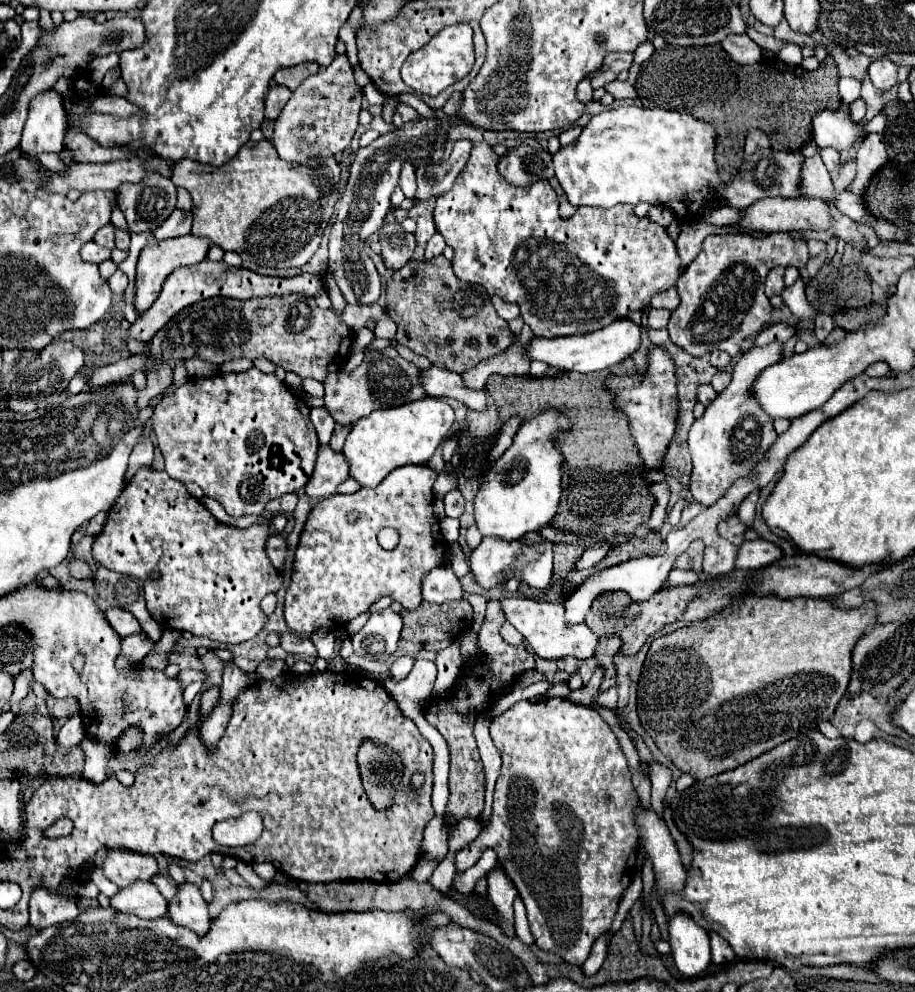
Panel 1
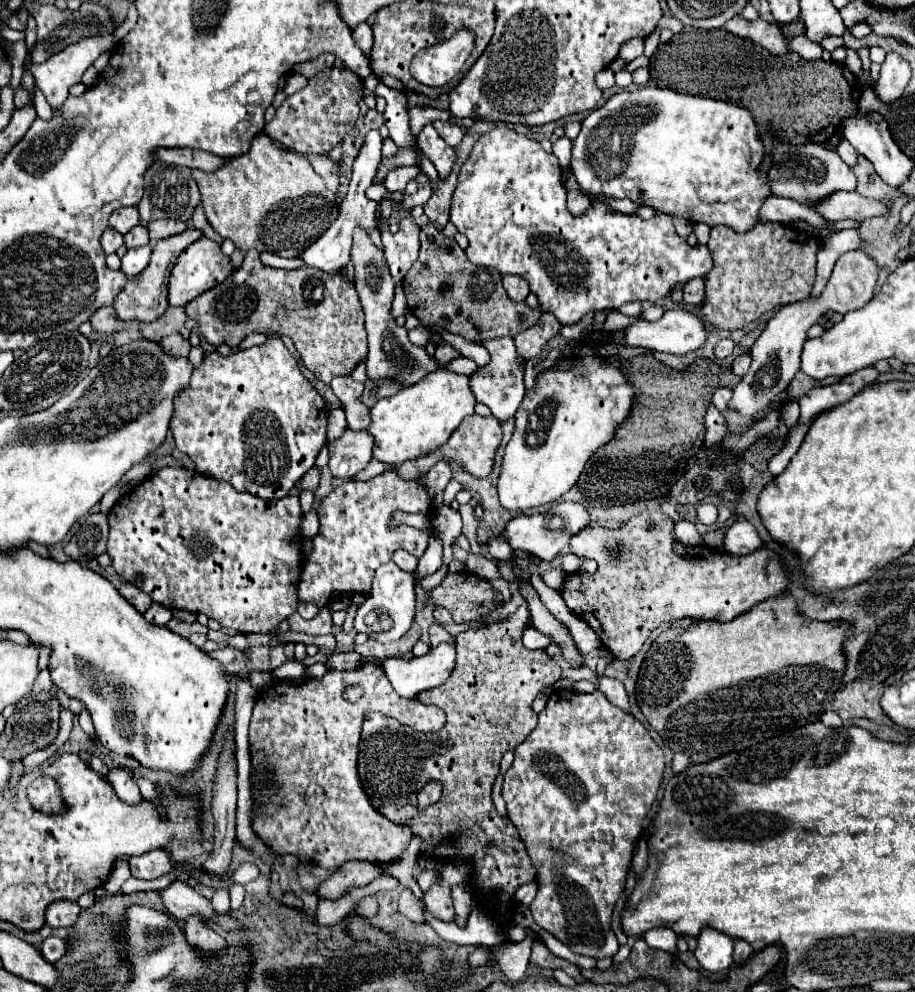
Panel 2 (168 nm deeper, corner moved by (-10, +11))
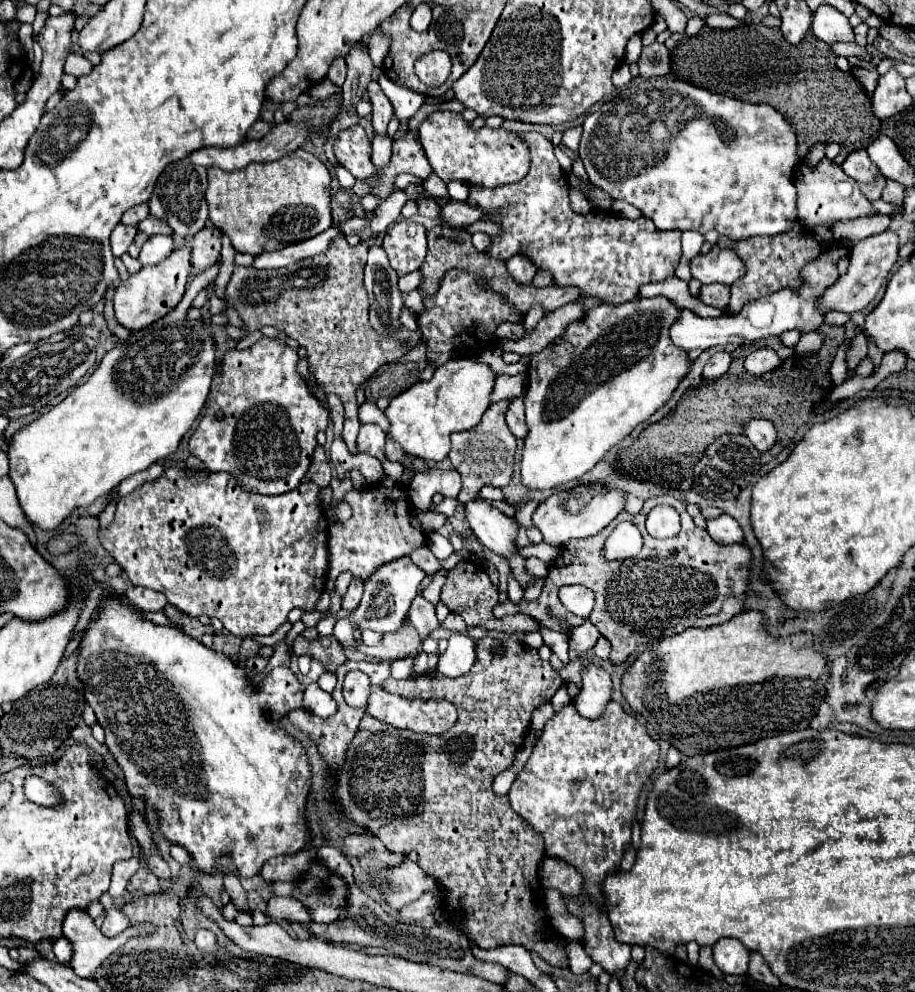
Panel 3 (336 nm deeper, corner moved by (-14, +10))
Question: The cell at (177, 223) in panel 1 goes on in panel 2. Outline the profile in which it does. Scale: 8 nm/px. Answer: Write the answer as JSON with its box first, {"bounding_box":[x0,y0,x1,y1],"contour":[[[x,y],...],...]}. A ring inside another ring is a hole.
{"bounding_box":[146,220,186,242],"contour":[[[154,220],[146,224],[150,240],[158,242],[162,238],[170,238],[174,234],[180,234],[186,230],[186,222],[174,222],[174,220]]]}

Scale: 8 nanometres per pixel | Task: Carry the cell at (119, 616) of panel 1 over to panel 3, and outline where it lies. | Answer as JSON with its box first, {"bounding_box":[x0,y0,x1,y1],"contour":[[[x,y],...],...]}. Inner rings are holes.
{"bounding_box":[124,587,166,611],"contour":[[[128,587],[124,593],[126,599],[138,607],[140,611],[160,611],[166,607],[166,597],[162,593],[156,593],[152,589],[142,589],[142,587]]]}

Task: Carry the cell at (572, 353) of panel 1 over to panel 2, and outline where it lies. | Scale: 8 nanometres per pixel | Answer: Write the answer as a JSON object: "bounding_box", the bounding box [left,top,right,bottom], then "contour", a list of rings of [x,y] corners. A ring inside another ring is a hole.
{"bounding_box":[626,308,708,356],"contour":[[[684,308],[666,310],[664,316],[658,322],[638,320],[632,326],[626,328],[626,340],[628,340],[626,344],[628,346],[644,346],[644,348],[652,348],[652,350],[658,350],[658,352],[678,354],[678,356],[684,356],[684,354],[704,346],[706,336],[708,336],[706,322],[700,316],[696,316],[696,314],[692,314],[692,312],[684,310]]]}

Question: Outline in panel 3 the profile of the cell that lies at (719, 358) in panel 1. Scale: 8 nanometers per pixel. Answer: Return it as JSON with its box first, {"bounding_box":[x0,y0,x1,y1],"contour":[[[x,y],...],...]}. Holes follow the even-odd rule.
{"bounding_box":[702,351,732,381],"contour":[[[718,351],[716,355],[712,355],[712,359],[706,363],[704,373],[702,373],[704,381],[712,381],[712,379],[724,375],[730,367],[730,361],[732,361],[732,355],[728,351]]]}

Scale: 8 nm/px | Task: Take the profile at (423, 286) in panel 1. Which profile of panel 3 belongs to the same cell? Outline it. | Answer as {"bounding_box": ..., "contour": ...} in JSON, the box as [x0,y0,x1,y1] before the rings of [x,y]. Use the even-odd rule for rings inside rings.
{"bounding_box":[418,223,580,315],"contour":[[[446,223],[442,225],[434,225],[432,229],[428,229],[428,255],[420,267],[422,273],[422,283],[418,285],[418,291],[424,295],[436,295],[440,283],[442,283],[442,275],[446,275],[446,271],[450,269],[462,269],[474,275],[474,279],[478,279],[480,287],[486,287],[488,291],[494,291],[502,297],[506,297],[514,309],[520,315],[526,315],[534,305],[540,305],[544,309],[544,313],[552,313],[554,309],[572,303],[578,299],[580,291],[576,287],[558,287],[558,285],[548,285],[548,287],[534,287],[534,285],[518,285],[506,271],[506,263],[498,261],[498,259],[490,259],[486,253],[480,253],[474,249],[470,235],[466,233],[466,229],[454,231],[454,227],[446,227]]]}

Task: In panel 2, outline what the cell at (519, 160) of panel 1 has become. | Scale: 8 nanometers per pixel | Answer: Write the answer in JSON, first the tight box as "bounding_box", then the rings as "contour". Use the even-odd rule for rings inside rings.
{"bounding_box":[554,136,572,168],"contour":[[[566,136],[554,142],[554,156],[558,158],[562,168],[570,168],[570,148],[572,148],[572,142]]]}

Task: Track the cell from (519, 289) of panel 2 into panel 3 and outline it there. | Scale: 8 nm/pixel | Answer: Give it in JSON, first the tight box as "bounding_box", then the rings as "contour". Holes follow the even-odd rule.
{"bounding_box":[506,257,536,285],"contour":[[[512,257],[506,261],[506,267],[508,267],[508,273],[512,275],[512,279],[518,283],[518,285],[530,285],[534,275],[536,275],[536,267],[532,261],[528,261],[526,257]]]}

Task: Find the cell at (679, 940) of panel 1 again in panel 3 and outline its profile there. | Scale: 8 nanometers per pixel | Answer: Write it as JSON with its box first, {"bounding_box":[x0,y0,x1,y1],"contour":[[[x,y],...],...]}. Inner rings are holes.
{"bounding_box":[712,939,750,975],"contour":[[[720,939],[712,947],[714,963],[722,973],[742,975],[748,971],[748,955],[750,951],[738,943],[738,939]]]}

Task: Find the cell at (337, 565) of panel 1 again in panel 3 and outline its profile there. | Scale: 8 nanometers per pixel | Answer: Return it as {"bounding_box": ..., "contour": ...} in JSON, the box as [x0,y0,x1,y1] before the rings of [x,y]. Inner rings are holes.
{"bounding_box":[328,483,428,581],"contour":[[[374,483],[362,489],[352,489],[342,497],[342,501],[350,505],[352,517],[342,525],[328,527],[328,581],[336,581],[336,577],[344,571],[350,571],[352,577],[362,581],[370,579],[382,563],[410,555],[428,543],[426,535],[410,521],[412,507],[406,491],[406,485],[402,483],[396,483],[390,489],[382,483]]]}

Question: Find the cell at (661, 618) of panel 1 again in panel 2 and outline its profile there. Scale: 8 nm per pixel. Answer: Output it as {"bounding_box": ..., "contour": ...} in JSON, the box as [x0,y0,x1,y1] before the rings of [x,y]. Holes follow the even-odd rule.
{"bounding_box":[560,510,788,660],"contour":[[[660,510],[640,512],[622,528],[584,528],[570,538],[570,550],[576,550],[576,556],[596,558],[598,570],[596,574],[586,574],[586,580],[564,580],[560,594],[574,616],[586,620],[594,616],[600,622],[600,632],[596,634],[618,660],[632,658],[652,630],[664,622],[680,618],[730,622],[754,604],[784,592],[788,584],[788,576],[774,552],[760,548],[754,554],[736,556],[716,552],[704,544],[684,546],[676,540],[674,520]],[[648,522],[654,524],[654,530],[648,530]],[[620,536],[630,540],[634,548],[632,562],[628,560],[630,546],[626,556],[616,562],[602,548],[608,538],[620,540]]]}

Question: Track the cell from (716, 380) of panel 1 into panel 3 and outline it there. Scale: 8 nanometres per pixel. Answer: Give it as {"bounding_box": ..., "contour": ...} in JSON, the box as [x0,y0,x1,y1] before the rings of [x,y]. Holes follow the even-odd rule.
{"bounding_box":[744,349,780,375],"contour":[[[756,349],[744,361],[746,371],[752,375],[764,375],[764,373],[776,369],[778,365],[780,365],[780,359],[772,349]]]}

